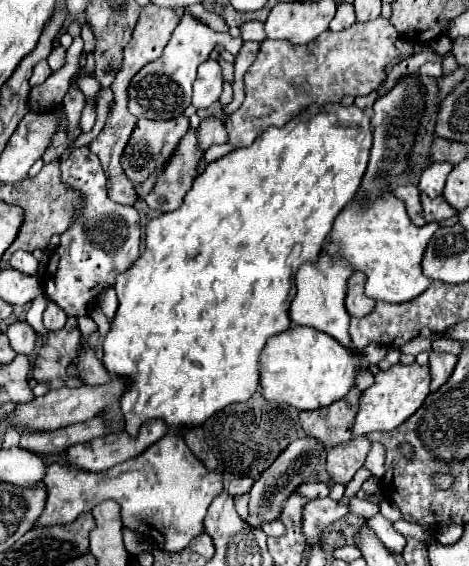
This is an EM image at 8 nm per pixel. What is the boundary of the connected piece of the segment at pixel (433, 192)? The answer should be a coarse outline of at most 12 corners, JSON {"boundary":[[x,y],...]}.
{"boundary":[[435,162],[419,178],[419,192],[441,196],[453,166]]}

